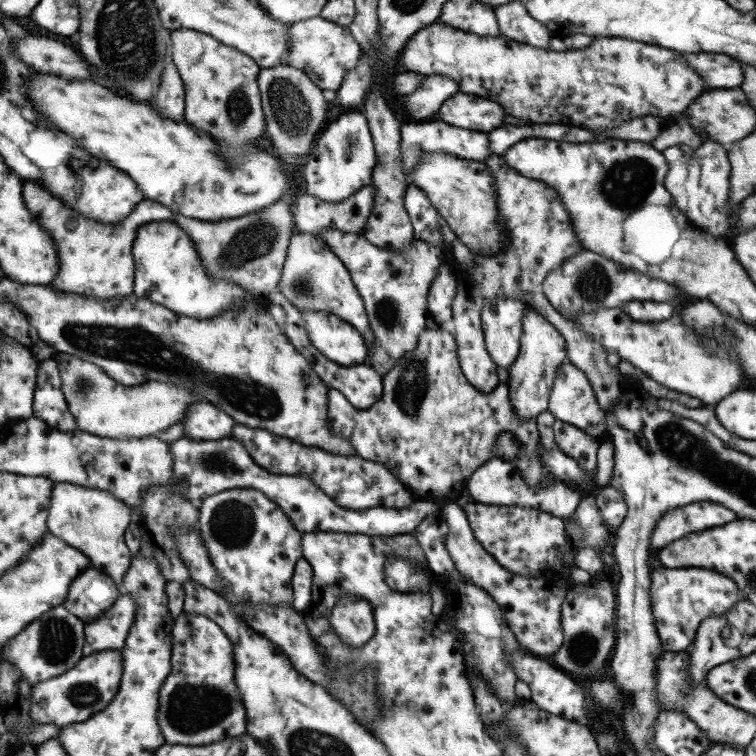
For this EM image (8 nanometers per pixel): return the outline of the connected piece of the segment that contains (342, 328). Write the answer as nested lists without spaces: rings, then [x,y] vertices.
[[[303,311],[301,317],[309,342],[327,360],[347,367],[367,361],[368,350],[361,334],[339,317],[319,311]]]

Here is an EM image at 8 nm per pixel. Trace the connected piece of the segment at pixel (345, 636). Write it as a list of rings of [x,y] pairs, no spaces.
[[[340,594],[330,610],[328,623],[338,640],[351,648],[363,646],[374,633],[371,605],[352,594]]]

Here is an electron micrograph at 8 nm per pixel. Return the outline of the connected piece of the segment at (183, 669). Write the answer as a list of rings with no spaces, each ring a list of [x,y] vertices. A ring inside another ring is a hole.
[[[184,612],[171,629],[170,671],[159,689],[156,714],[164,742],[203,746],[243,735],[245,709],[234,683],[233,651],[220,626],[203,614]]]

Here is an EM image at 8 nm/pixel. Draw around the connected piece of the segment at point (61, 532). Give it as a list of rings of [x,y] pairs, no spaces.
[[[64,482],[53,483],[46,530],[66,545],[80,550],[88,558],[90,566],[109,576],[118,588],[121,588],[133,557],[124,543],[125,529],[132,519],[130,508],[111,493]]]

